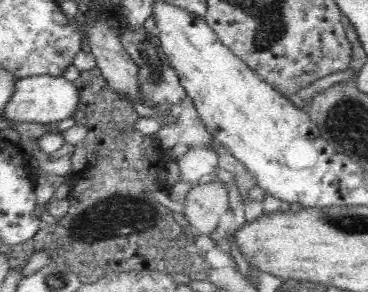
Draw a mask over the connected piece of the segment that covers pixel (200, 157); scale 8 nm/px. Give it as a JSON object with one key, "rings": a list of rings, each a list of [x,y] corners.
{"rings":[[[190,146],[177,162],[180,170],[178,181],[188,180],[197,183],[203,176],[213,174],[218,169],[217,153],[208,146]]]}

